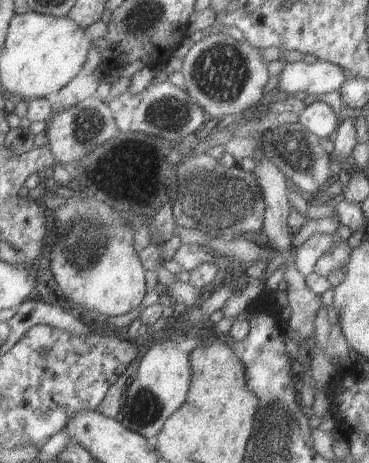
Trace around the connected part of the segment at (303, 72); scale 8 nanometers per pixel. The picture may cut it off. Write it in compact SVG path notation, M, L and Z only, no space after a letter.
M326 61L286 63L278 75L276 88L287 95L296 92L305 92L306 95L330 93L339 90L346 80L343 68Z

